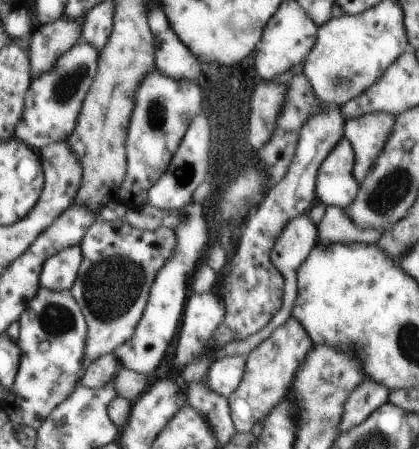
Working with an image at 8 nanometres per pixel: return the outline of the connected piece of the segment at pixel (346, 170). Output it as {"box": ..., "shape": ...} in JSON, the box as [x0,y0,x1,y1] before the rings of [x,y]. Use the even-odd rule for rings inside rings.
{"box":[315,136,358,209],"shape":[[[344,136],[322,161],[315,182],[315,198],[326,206],[343,209],[357,195],[358,184],[353,175],[355,152]]]}

